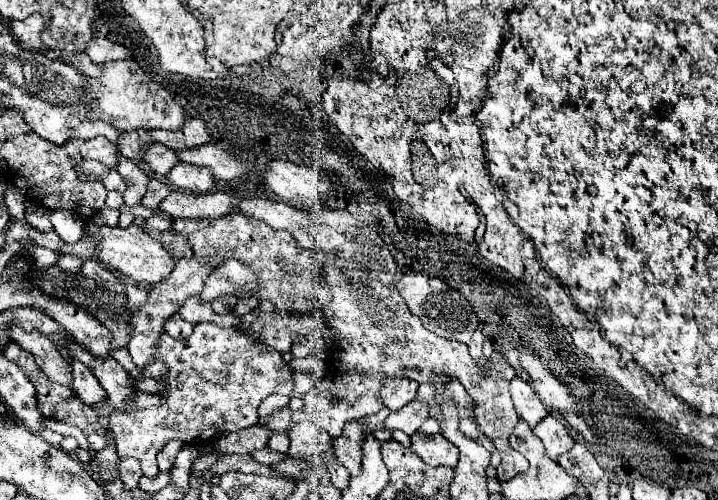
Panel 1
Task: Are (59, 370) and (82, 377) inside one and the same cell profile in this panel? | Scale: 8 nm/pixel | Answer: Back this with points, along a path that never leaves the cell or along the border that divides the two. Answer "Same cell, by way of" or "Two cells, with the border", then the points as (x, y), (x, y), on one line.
Two cells, with the border (66, 357), (67, 363), (70, 365), (72, 375), (72, 383), (70, 388)

